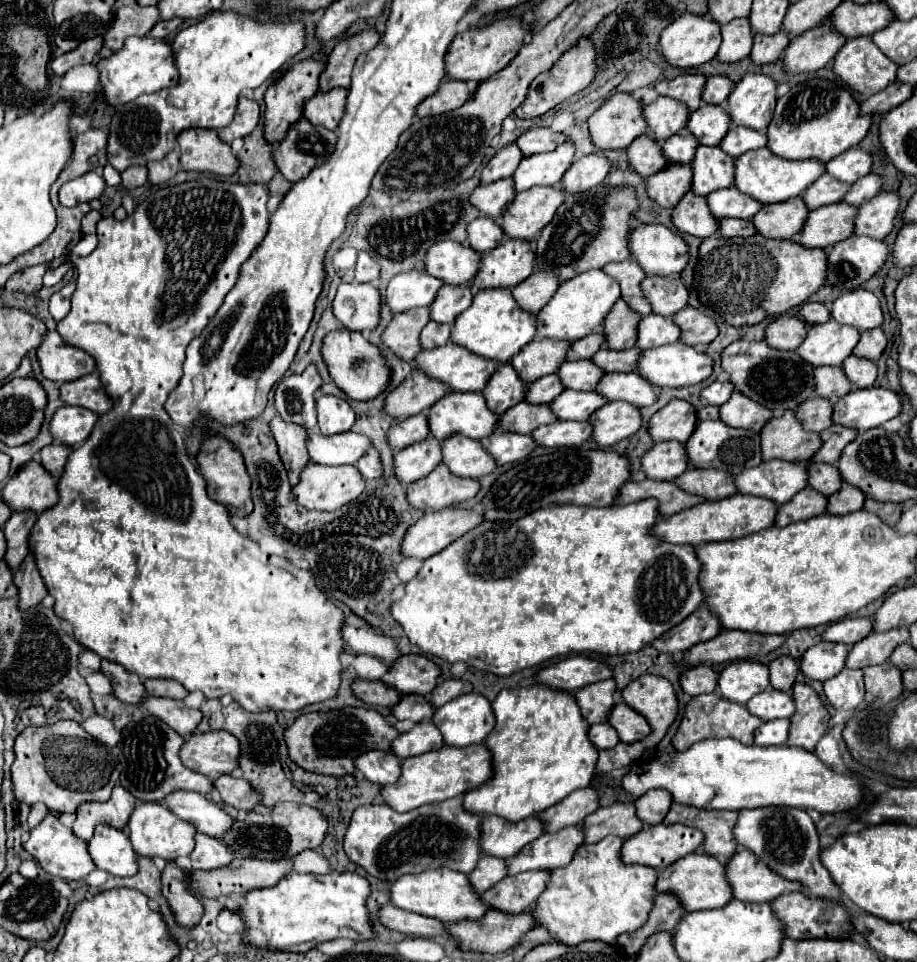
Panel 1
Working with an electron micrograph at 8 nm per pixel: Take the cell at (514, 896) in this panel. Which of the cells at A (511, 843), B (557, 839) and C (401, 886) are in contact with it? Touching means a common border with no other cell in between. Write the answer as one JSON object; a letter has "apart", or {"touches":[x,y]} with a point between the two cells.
{"A":"apart","B":{"touches":[528,870]},"C":{"touches":[482,901]}}

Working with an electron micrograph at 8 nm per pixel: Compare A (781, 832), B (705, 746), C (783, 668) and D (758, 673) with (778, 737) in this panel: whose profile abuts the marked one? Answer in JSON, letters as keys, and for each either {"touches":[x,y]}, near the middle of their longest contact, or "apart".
{"A":"apart","B":{"touches":[769,745]},"C":"apart","D":"apart"}

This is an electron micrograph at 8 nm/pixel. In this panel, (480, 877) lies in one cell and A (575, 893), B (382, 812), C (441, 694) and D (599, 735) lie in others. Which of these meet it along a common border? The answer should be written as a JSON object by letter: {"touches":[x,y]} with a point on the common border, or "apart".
{"A":"apart","B":{"touches":[475,865]},"C":"apart","D":"apart"}

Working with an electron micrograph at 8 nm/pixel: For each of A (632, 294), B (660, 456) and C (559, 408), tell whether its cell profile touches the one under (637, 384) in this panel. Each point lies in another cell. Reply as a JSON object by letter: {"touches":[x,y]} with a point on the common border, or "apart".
{"A":"apart","B":"apart","C":{"touches":[601,396]}}

